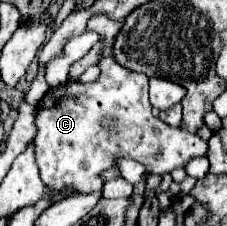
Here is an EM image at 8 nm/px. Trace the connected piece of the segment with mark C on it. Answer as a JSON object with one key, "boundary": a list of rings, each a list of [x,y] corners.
{"boundary":[[[105,57],[99,61],[99,77],[91,83],[65,83],[55,89],[49,89],[39,101],[35,113],[35,161],[41,173],[41,179],[49,187],[65,189],[73,187],[79,193],[93,193],[103,187],[103,173],[107,169],[117,169],[121,159],[135,159],[145,165],[149,173],[165,175],[173,169],[185,167],[195,157],[207,157],[209,145],[197,133],[183,131],[181,127],[171,127],[163,123],[159,117],[153,117],[151,103],[147,95],[147,75],[129,71],[115,63],[113,57]]]}

